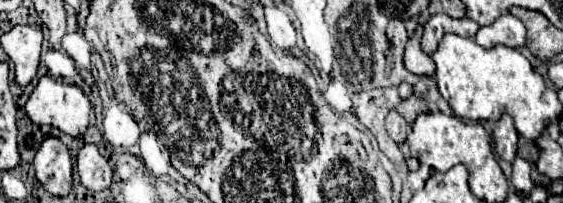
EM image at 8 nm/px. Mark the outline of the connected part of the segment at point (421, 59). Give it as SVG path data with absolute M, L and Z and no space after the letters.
M419 25L415 29L415 33L409 37L407 45L405 45L405 55L403 55L403 63L405 63L405 69L411 71L413 75L433 75L435 71L435 63L431 61L429 55L425 55L419 47L421 43L421 33L423 33L423 27Z

